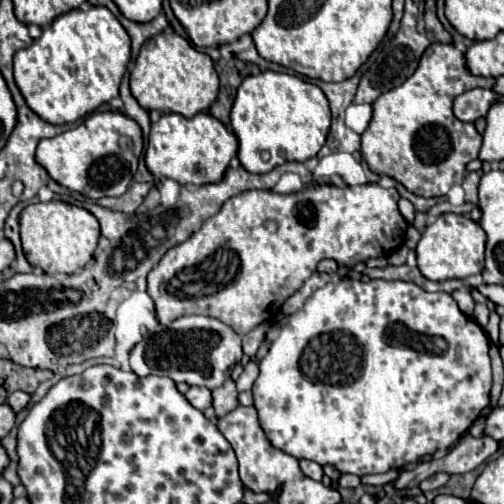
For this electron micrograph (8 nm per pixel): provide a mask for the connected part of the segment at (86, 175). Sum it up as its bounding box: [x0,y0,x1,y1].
[35,111,143,199]

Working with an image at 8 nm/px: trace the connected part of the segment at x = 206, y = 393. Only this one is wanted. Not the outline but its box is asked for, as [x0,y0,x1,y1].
[185,387,213,409]

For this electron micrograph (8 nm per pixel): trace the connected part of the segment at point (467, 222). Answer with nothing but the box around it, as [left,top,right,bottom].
[415,213,487,281]

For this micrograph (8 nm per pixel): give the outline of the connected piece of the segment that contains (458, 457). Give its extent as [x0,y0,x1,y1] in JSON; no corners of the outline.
[393,433,497,491]

